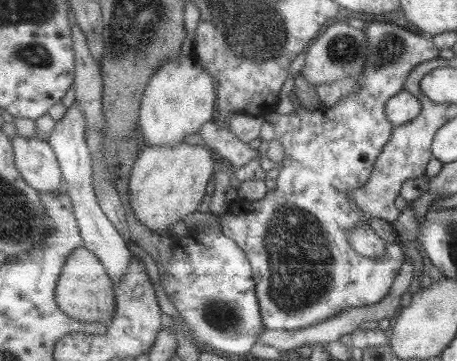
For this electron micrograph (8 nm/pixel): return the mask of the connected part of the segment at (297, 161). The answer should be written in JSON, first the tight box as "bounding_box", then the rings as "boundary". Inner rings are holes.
{"bounding_box":[220,22,439,331],"boundary":[[[372,22],[364,26],[364,32],[367,38],[366,59],[362,70],[355,75],[359,88],[335,102],[334,106],[318,106],[318,112],[310,116],[302,114],[297,105],[294,116],[269,113],[273,139],[278,140],[284,149],[282,167],[275,178],[276,188],[255,201],[234,200],[220,217],[221,233],[238,245],[251,267],[264,329],[296,331],[326,321],[343,310],[374,305],[388,294],[400,266],[405,262],[400,238],[392,224],[384,219],[368,218],[367,222],[385,242],[384,259],[368,259],[352,250],[348,235],[355,227],[357,213],[347,192],[362,187],[367,181],[374,159],[389,139],[393,126],[383,113],[385,102],[394,93],[403,90],[403,80],[417,64],[438,58],[439,49],[425,36],[414,34],[398,22]]]}

